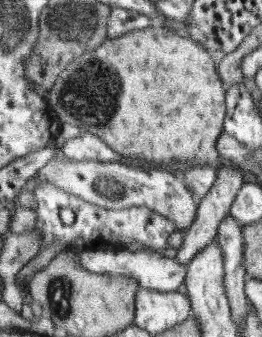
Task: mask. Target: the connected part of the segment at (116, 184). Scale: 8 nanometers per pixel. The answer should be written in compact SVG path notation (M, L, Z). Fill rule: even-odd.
M53 159L37 176L33 177L25 190L35 195L41 184L57 184L61 190L81 196L83 200L97 204L99 207L115 211L134 207L148 207L173 220L180 230L190 229L200 213L200 199L189 191L181 175L159 168L141 168L127 163L110 163L107 161L65 161Z

